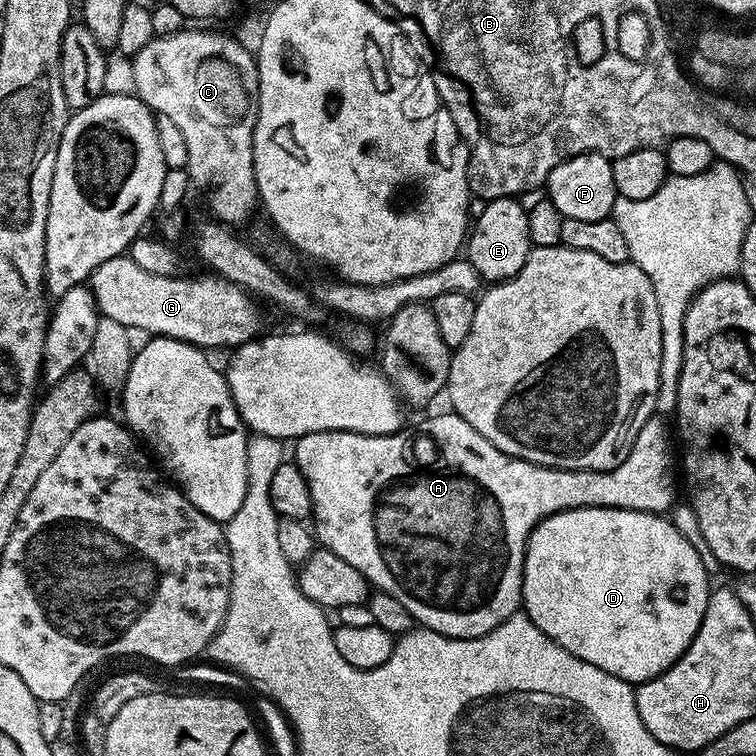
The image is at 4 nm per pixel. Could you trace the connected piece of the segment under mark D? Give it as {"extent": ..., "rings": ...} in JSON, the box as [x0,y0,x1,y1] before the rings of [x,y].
{"extent":[520,508,710,686],"rings":[[[567,508],[565,512],[556,512],[541,520],[530,534],[524,555],[524,581],[520,599],[524,615],[534,622],[534,626],[538,626],[538,630],[542,630],[542,634],[558,642],[558,646],[570,650],[574,658],[582,658],[582,662],[590,662],[590,666],[598,666],[598,670],[606,670],[606,674],[614,674],[614,678],[622,678],[627,684],[635,686],[662,674],[674,666],[678,658],[682,658],[690,642],[694,642],[698,626],[702,626],[709,591],[710,577],[703,569],[697,550],[678,532],[671,519],[655,512],[635,512],[625,508]]]}

